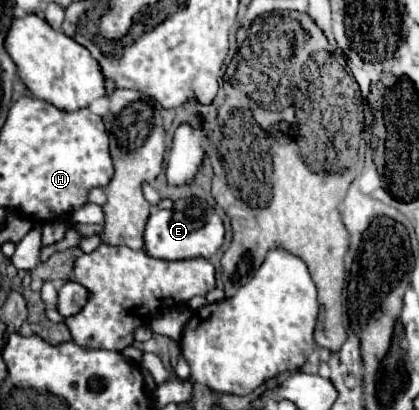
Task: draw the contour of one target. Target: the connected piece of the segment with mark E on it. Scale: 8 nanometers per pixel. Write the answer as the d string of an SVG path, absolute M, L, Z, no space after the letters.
M179 199L173 209L153 211L145 225L145 253L155 259L181 261L181 259L209 259L223 245L225 227L221 217L201 199Z

